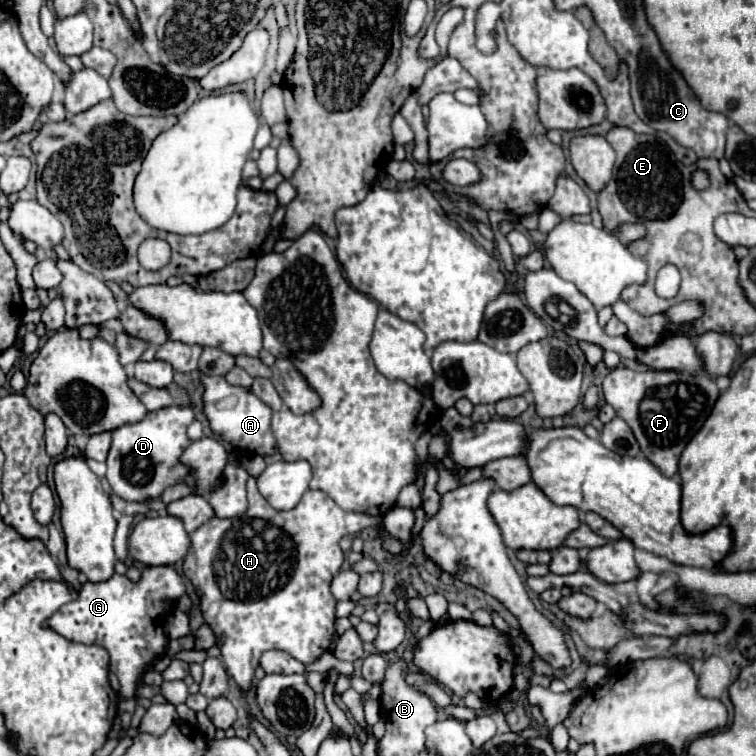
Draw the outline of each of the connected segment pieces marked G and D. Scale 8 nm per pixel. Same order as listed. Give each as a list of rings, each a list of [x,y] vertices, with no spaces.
[[[149,566],[143,570],[139,584],[133,584],[127,576],[119,574],[101,584],[85,582],[77,600],[61,606],[49,620],[45,620],[43,626],[55,630],[71,642],[103,646],[111,656],[109,670],[121,684],[119,696],[133,698],[145,668],[163,656],[167,648],[167,636],[161,626],[161,602],[167,602],[167,598],[177,600],[183,594],[183,578],[171,566]]]
[[[165,406],[147,412],[147,416],[135,424],[115,428],[107,456],[107,480],[113,492],[129,502],[145,502],[159,498],[167,486],[181,482],[189,470],[179,464],[179,456],[191,442],[185,430],[193,418],[189,406]]]

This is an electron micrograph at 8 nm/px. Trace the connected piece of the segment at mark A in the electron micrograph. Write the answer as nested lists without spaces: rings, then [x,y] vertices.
[[[201,372],[201,384],[203,384],[203,412],[215,436],[223,438],[225,442],[229,442],[231,446],[243,452],[251,452],[259,456],[273,456],[277,452],[277,442],[271,430],[273,410],[269,404],[259,400],[251,388],[229,384],[225,376],[209,376]]]

